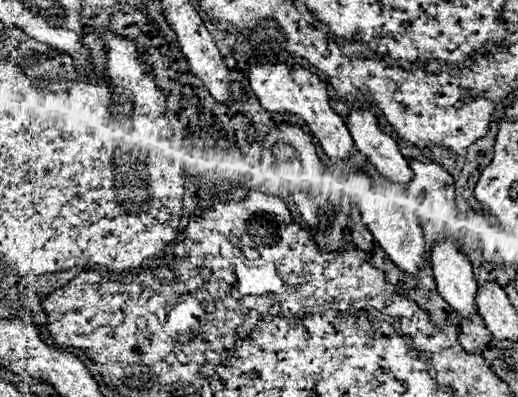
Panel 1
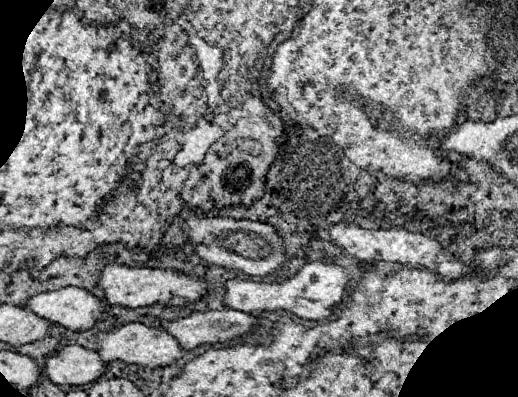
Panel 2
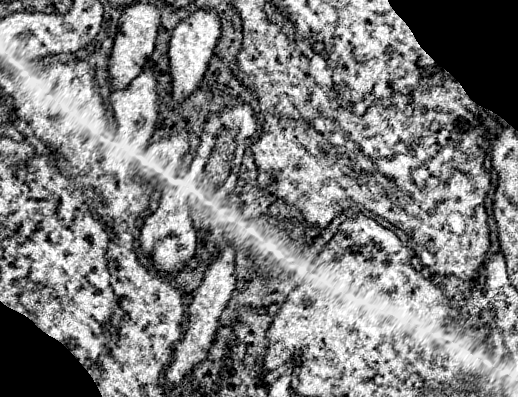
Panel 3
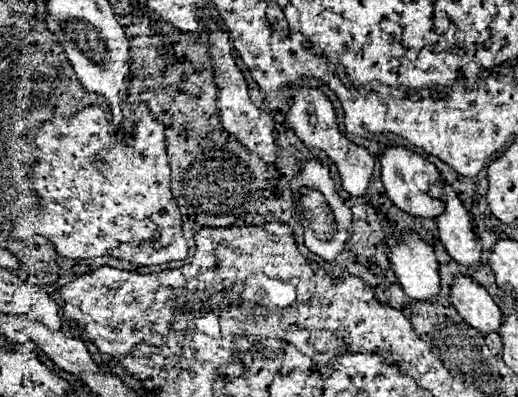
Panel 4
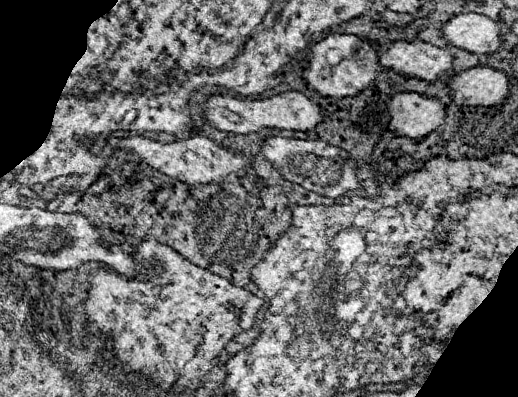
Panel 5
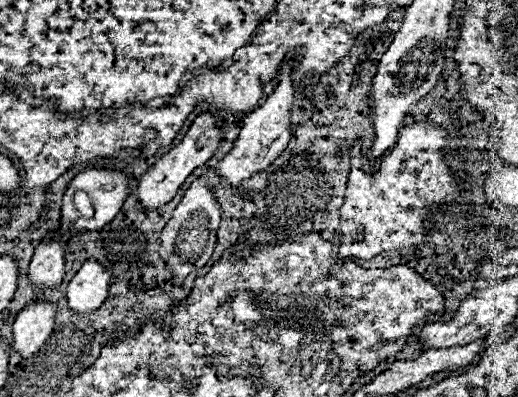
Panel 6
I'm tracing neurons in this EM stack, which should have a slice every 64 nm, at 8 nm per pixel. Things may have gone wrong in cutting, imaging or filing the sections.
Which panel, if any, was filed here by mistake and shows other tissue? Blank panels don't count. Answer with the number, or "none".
none

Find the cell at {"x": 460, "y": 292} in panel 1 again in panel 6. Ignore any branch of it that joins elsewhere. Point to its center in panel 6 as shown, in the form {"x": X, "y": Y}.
{"x": 32, "y": 325}

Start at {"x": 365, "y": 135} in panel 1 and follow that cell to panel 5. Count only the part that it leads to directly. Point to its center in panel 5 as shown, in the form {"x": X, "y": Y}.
{"x": 333, "y": 69}

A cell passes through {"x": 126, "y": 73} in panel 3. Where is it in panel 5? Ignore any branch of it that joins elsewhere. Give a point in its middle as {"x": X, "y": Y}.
{"x": 417, "y": 58}

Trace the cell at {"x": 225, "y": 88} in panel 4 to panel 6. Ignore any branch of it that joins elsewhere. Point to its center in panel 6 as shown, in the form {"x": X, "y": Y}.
{"x": 262, "y": 135}

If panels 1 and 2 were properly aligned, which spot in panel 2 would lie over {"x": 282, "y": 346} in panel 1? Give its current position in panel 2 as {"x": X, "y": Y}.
{"x": 136, "y": 124}

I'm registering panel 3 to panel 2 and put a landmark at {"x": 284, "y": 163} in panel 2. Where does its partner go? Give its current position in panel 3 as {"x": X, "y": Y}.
{"x": 285, "y": 223}

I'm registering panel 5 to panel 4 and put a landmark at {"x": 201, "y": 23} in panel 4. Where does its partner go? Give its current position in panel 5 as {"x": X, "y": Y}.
{"x": 78, "y": 149}

